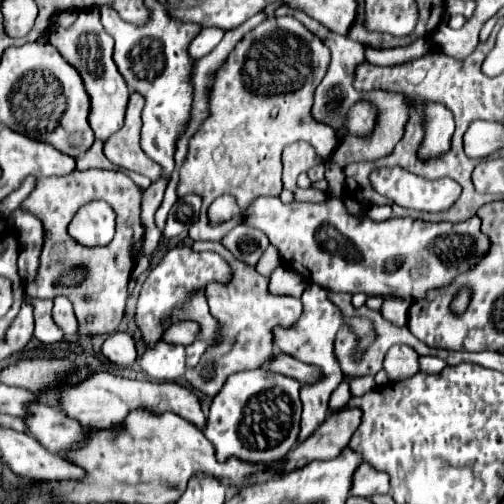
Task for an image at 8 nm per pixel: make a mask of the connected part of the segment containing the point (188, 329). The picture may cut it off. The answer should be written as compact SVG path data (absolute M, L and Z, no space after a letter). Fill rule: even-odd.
M179 321L179 323L171 325L165 331L163 341L175 343L175 345L191 345L191 341L195 341L197 333L199 333L199 323L195 323L195 321Z

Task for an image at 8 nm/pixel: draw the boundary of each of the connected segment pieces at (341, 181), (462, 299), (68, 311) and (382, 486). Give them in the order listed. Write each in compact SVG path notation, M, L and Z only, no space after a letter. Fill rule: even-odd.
M327 165L325 179L329 181L329 191L343 199L343 187L345 187L345 175L343 175L343 169L337 167L337 165Z
M461 289L451 304L451 310L454 313L460 315L461 313L463 313L463 311L465 311L468 304L469 293L467 293L467 289Z
M55 297L53 301L55 301L53 317L55 317L55 321L59 323L59 327L63 327L65 339L75 339L75 333L77 333L79 325L77 325L77 319L75 319L75 315L73 315L71 303L69 303L65 297Z
M361 463L359 469L353 473L351 495L357 497L373 497L379 493L389 493L389 477L383 471L373 469L371 465Z

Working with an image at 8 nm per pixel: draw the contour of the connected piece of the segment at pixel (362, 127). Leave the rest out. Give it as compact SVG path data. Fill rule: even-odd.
M355 103L347 115L347 127L357 133L357 135L365 135L373 129L377 111L369 105L369 103Z

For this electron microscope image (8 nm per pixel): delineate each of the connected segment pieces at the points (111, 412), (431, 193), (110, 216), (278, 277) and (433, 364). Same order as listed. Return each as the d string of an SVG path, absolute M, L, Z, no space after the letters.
M101 371L101 373L87 377L79 385L73 385L73 387L65 385L61 389L61 409L69 417L81 421L83 425L91 425L91 427L117 429L117 427L125 425L127 415L139 407L147 409L153 415L163 415L163 413L171 411L171 413L187 419L187 421L191 421L199 429L203 429L207 423L207 417L201 411L197 395L193 391L185 389L183 385L177 385L177 383L135 381L135 379L125 379L119 375L111 375L107 371Z
M383 167L383 169L375 169L371 173L371 185L375 191L381 191L383 197L391 199L393 203L401 205L401 207L407 207L407 209L417 209L417 211L429 211L429 213L435 213L435 211L443 211L443 209L449 209L455 199L459 197L461 193L461 187L451 181L451 179L435 179L435 181L427 181L415 173L409 173L405 169L399 169L399 167Z
M103 201L87 203L79 209L68 226L68 233L81 245L107 245L115 235L116 217Z
M281 265L277 267L271 277L269 277L269 287L273 293L279 295L291 295L291 297L301 297L305 283L299 277L299 273L295 273L289 265Z
M419 357L419 371L423 371L423 373L437 375L446 366L447 363L443 359L437 359L437 357Z

